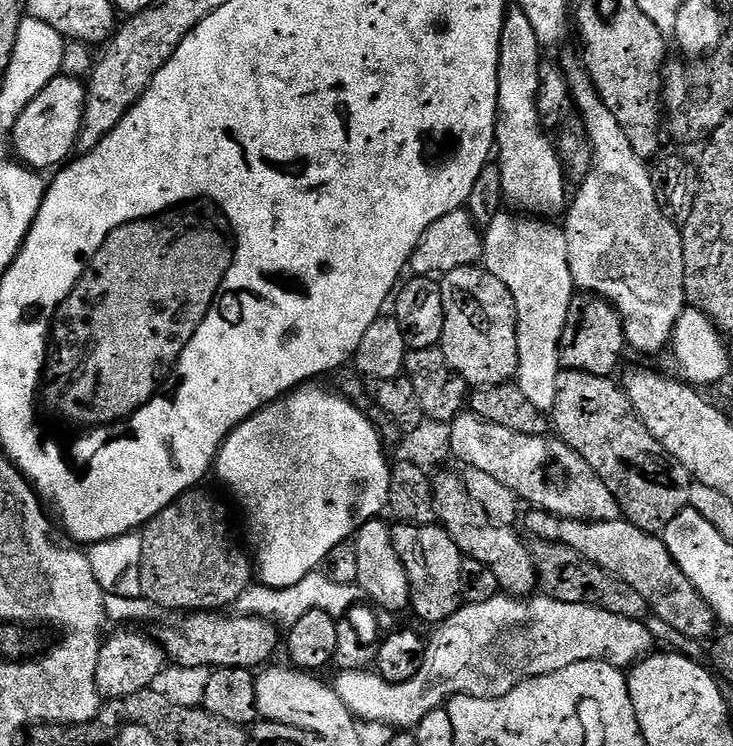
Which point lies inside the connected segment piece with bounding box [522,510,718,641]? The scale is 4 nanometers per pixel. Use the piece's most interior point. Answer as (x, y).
(640, 558)

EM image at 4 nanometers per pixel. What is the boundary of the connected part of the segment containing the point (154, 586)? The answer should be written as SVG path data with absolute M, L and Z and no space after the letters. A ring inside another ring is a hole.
M189 490L168 508L162 509L153 520L142 529L144 549L140 563L142 578L142 597L149 605L161 610L173 608L183 614L216 612L224 610L227 604L235 605L241 594L254 584L254 564L248 556L232 541L232 528L224 508L212 496L201 490Z

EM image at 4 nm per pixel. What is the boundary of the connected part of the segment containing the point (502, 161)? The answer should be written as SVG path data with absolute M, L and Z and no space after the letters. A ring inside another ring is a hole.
M509 7L504 13L498 54L495 147L498 156L500 152L498 165L504 191L503 203L509 209L532 218L560 218L569 207L570 188L566 183L557 145L551 139L548 141L548 132L539 112L540 52L542 45L538 42L538 34L534 34L530 18L526 18L520 8Z

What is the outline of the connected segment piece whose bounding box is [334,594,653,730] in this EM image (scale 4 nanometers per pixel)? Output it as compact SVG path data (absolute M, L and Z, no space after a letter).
M499 594L488 602L465 603L448 620L435 629L436 632L427 641L426 658L422 670L410 678L410 682L391 684L375 671L341 672L334 680L336 692L346 702L352 715L364 722L388 724L394 730L412 730L422 722L426 714L443 709L453 696L473 696L483 700L497 700L522 682L558 670L574 666L574 662L601 660L621 670L631 669L632 665L643 660L653 651L652 632L644 620L618 618L618 614L606 614L585 604L567 604L553 600L543 594L531 598L517 598Z

